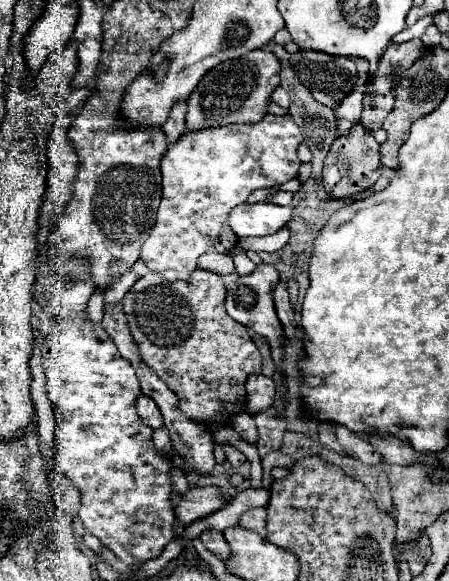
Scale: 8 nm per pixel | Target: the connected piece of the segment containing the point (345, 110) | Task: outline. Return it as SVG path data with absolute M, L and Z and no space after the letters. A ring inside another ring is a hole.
M357 84L347 94L347 98L343 98L339 102L339 106L335 108L335 122L337 122L339 136L347 136L349 130L351 130L351 126L361 120L363 96L365 96L365 84Z

